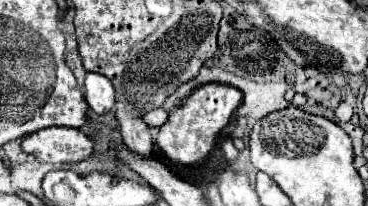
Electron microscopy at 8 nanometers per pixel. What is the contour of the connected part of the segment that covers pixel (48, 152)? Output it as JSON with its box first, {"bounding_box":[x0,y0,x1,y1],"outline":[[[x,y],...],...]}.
{"bounding_box":[22,126,92,164],"outline":[[[50,126],[22,140],[22,152],[32,154],[40,162],[68,164],[80,162],[92,154],[92,140],[80,128]]]}

